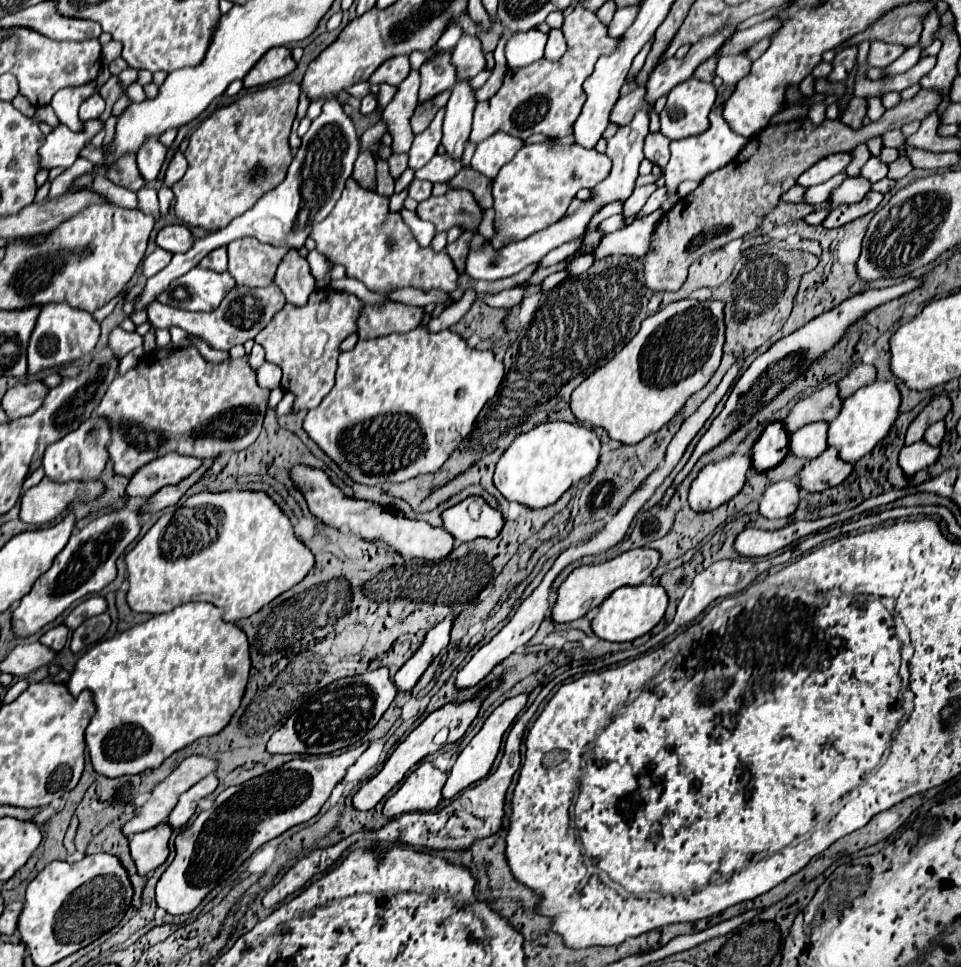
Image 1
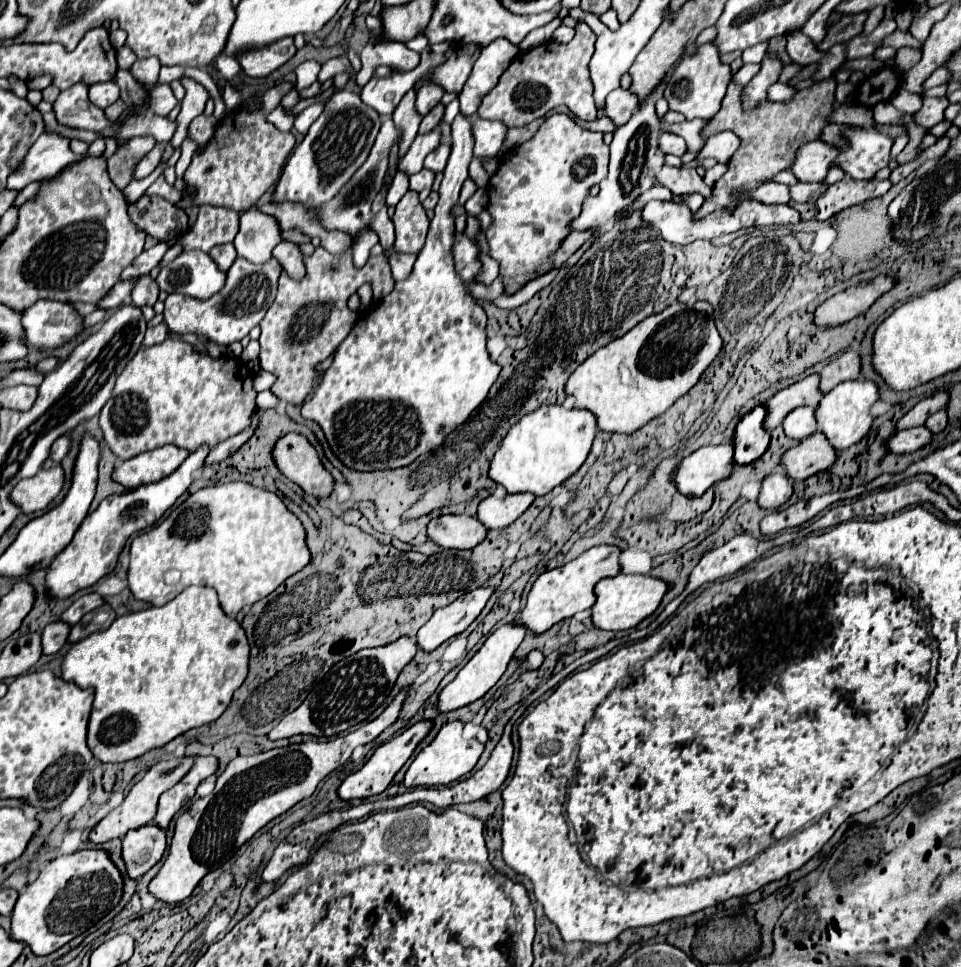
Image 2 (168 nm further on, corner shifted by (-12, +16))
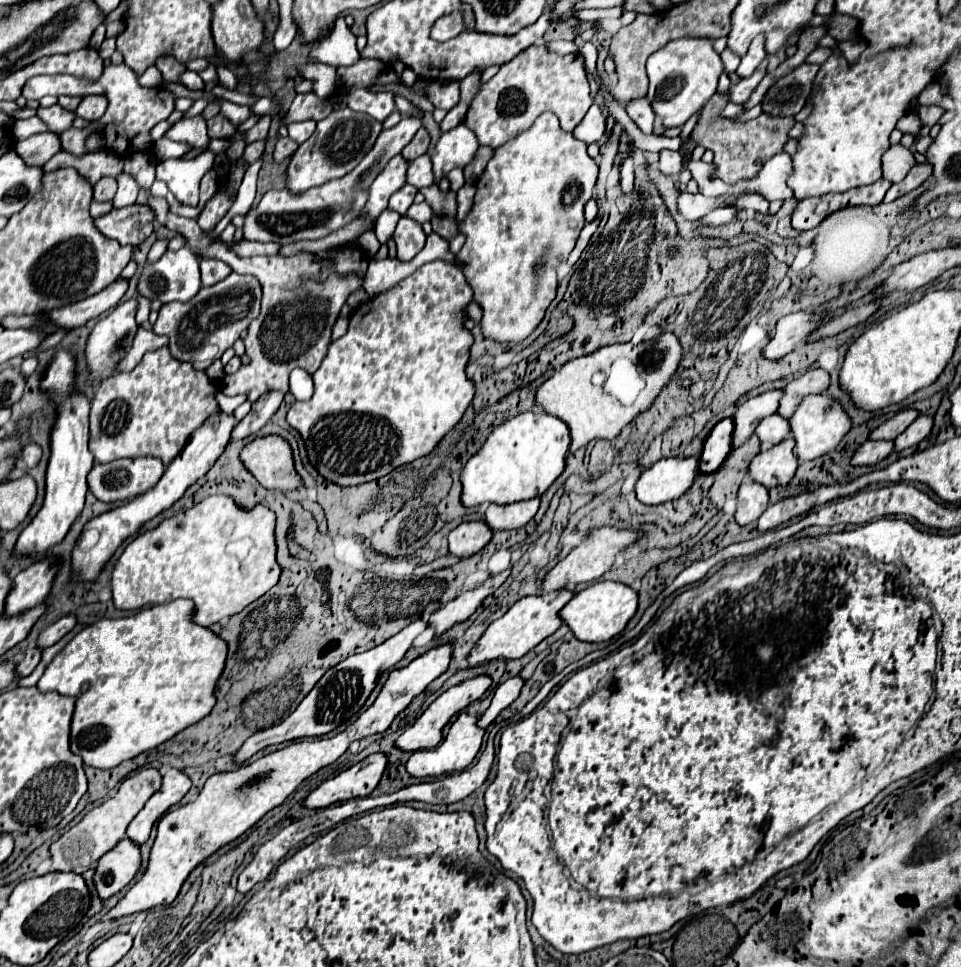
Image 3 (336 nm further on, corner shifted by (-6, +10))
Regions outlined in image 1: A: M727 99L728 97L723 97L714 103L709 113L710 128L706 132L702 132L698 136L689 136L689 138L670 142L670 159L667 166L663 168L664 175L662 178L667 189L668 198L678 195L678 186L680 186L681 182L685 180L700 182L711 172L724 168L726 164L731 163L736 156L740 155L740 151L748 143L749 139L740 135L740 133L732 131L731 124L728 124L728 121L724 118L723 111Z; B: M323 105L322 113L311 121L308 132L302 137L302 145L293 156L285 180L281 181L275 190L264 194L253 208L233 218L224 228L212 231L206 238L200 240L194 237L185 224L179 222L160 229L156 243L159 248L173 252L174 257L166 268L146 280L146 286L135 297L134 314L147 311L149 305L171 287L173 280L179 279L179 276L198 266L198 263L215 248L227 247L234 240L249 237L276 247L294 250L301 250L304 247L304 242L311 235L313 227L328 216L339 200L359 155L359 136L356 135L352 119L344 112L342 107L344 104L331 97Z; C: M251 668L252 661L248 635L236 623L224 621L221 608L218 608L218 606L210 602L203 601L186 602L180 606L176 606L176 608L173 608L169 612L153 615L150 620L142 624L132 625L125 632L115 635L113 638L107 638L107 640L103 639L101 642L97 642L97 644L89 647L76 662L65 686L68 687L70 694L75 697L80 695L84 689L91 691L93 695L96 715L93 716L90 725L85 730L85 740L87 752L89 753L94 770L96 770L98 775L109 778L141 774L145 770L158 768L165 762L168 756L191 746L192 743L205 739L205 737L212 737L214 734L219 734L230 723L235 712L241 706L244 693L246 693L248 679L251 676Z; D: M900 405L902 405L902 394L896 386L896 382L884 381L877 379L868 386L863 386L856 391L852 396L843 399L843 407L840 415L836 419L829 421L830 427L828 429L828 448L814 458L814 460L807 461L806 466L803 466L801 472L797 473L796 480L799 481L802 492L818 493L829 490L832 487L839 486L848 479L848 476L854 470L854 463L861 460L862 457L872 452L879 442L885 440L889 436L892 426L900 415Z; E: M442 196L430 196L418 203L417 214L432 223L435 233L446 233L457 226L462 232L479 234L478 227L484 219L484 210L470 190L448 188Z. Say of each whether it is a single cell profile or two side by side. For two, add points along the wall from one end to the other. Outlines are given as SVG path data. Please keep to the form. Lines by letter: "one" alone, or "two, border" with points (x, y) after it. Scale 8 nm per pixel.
A: one
B: two, border (196, 239), (186, 251), (174, 254)
C: one
D: two, border (828, 447), (832, 446), (843, 459), (853, 463)
E: one

